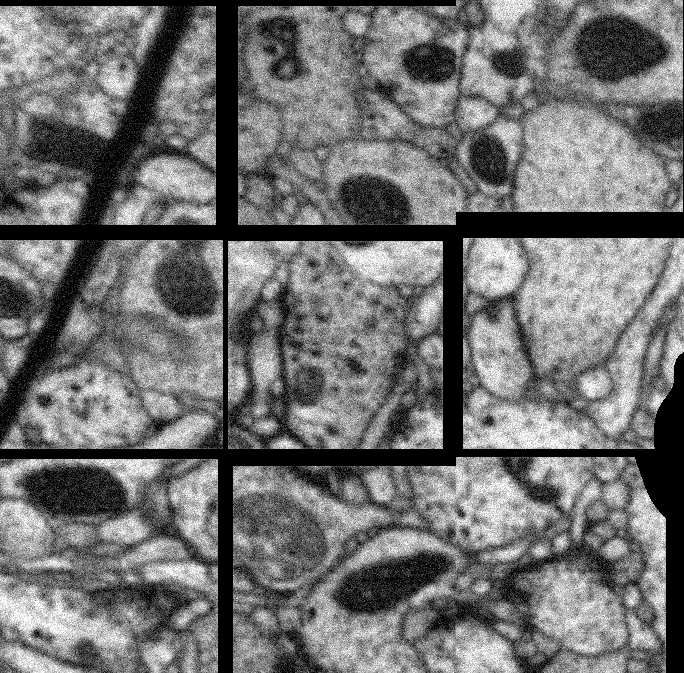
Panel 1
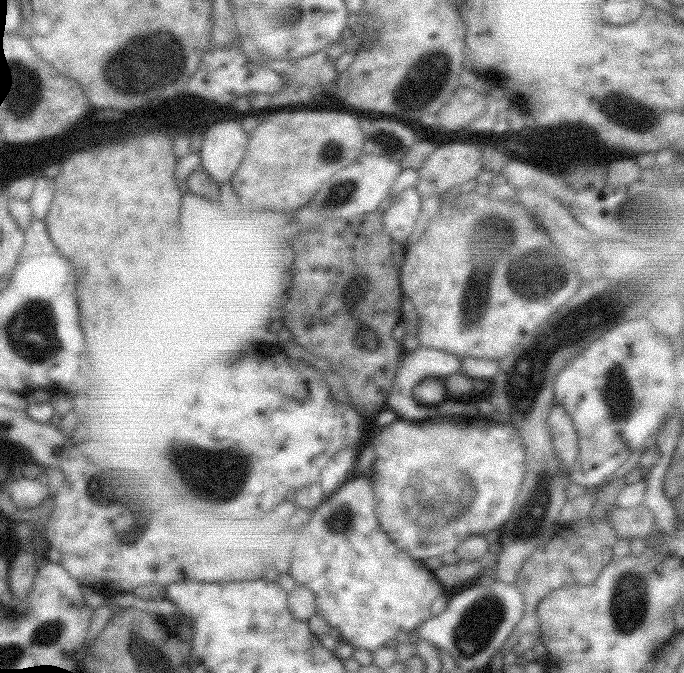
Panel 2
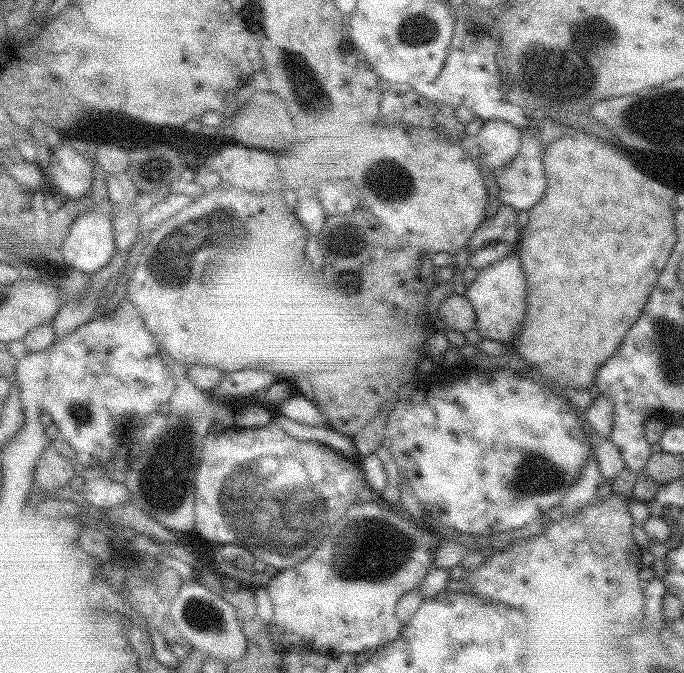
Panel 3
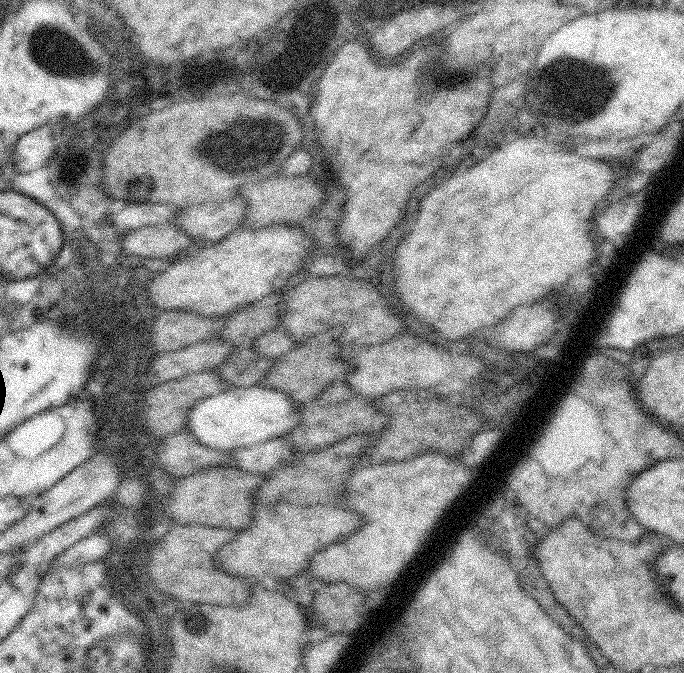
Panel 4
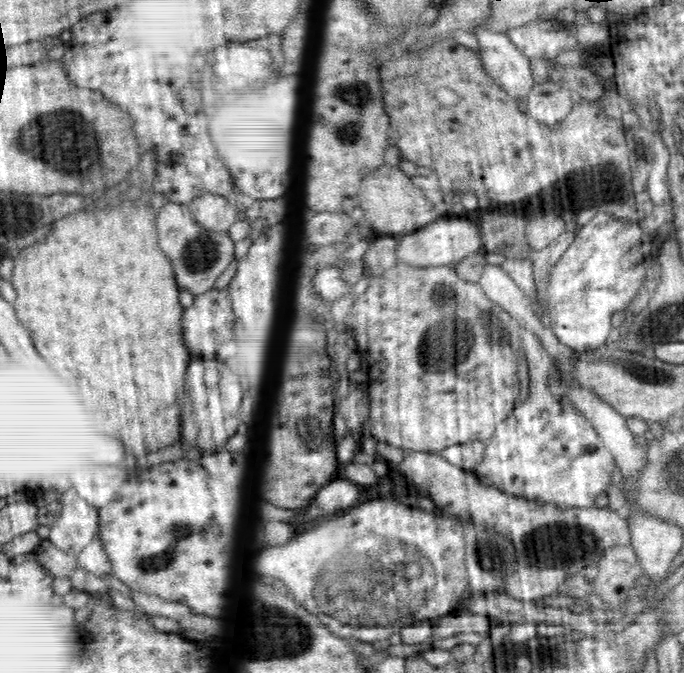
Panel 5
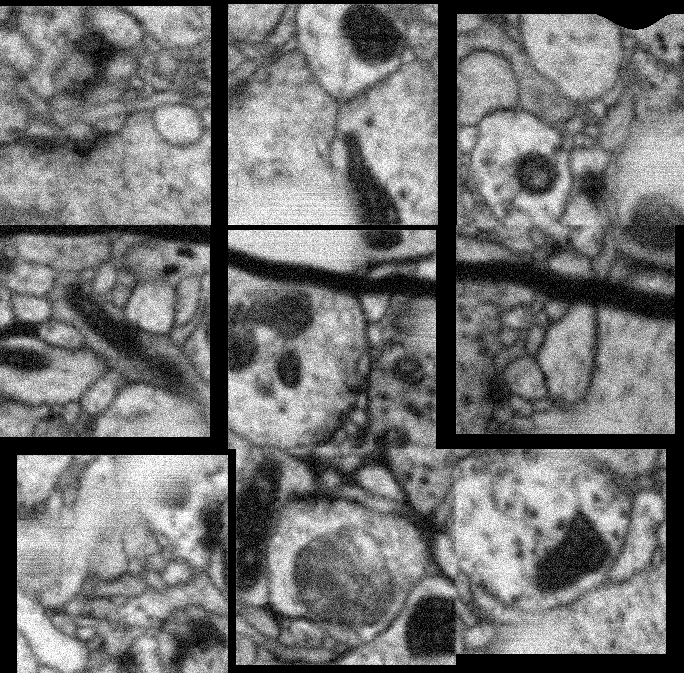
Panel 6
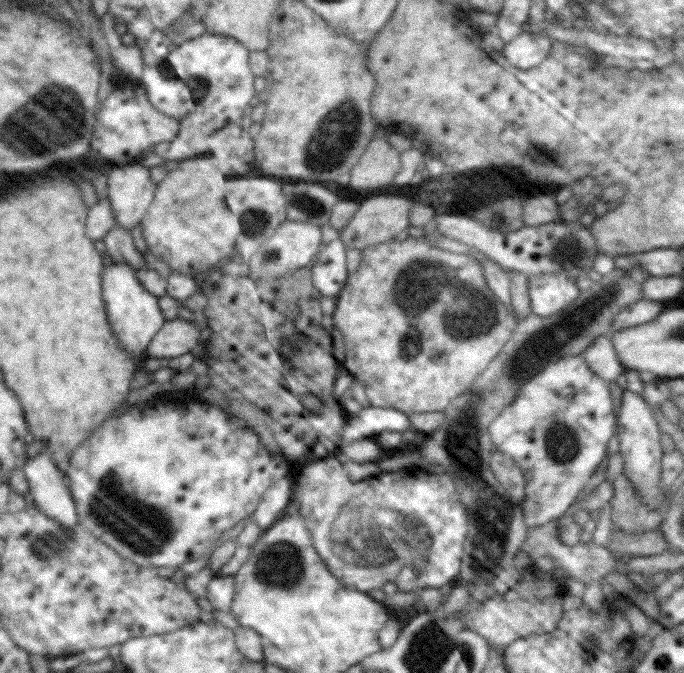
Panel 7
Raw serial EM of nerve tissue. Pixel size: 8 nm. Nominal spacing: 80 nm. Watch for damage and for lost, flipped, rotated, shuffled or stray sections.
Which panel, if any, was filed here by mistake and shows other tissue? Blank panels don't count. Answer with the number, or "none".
4

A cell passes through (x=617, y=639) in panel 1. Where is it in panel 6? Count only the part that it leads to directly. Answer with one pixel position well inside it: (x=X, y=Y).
(x=629, y=641)

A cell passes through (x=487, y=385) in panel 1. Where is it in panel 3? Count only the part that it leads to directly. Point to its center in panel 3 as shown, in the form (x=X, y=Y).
(x=498, y=294)

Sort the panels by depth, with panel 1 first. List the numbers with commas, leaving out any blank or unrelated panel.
1, 5, 3, 6, 7, 2

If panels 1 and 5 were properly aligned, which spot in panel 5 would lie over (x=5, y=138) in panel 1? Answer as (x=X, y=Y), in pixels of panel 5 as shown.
(x=666, y=170)

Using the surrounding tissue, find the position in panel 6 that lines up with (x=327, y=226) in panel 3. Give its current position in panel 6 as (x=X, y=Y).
(x=388, y=302)

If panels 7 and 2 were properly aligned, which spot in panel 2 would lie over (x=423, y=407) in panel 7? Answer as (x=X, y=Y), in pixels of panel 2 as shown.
(x=486, y=354)

